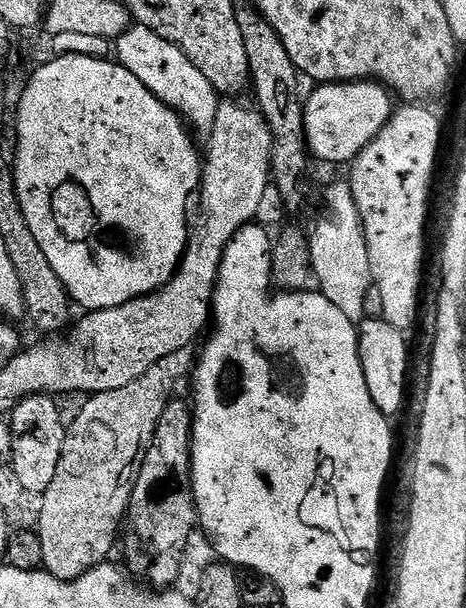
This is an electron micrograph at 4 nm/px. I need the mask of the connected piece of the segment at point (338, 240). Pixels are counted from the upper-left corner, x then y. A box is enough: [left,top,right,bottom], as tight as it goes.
[309,183,373,322]

